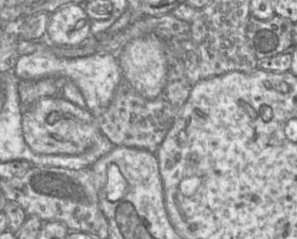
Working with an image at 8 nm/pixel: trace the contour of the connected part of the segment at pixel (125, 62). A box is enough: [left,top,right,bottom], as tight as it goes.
[117,34,167,99]

